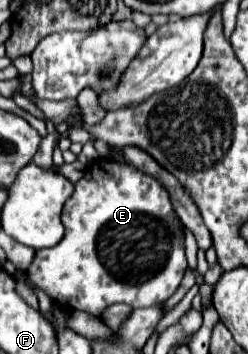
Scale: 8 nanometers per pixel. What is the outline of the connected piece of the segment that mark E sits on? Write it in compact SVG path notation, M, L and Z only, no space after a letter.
M100 159L90 165L84 177L74 185L74 193L64 205L62 223L66 233L60 245L36 251L36 257L26 273L36 287L44 289L50 299L64 309L80 309L98 317L112 303L132 305L132 309L160 305L172 297L188 269L182 223L172 209L166 189L154 177L128 163L120 165Z

